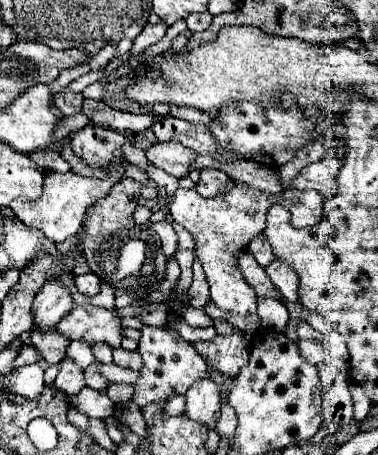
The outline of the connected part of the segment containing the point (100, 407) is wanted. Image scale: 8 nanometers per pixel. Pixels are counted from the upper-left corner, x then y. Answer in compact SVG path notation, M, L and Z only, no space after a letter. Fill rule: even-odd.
M85 387L79 397L67 397L67 401L75 407L79 407L85 415L89 417L99 417L99 419L107 419L115 413L115 405L113 401L109 401L107 393L103 391L95 391L91 387Z

